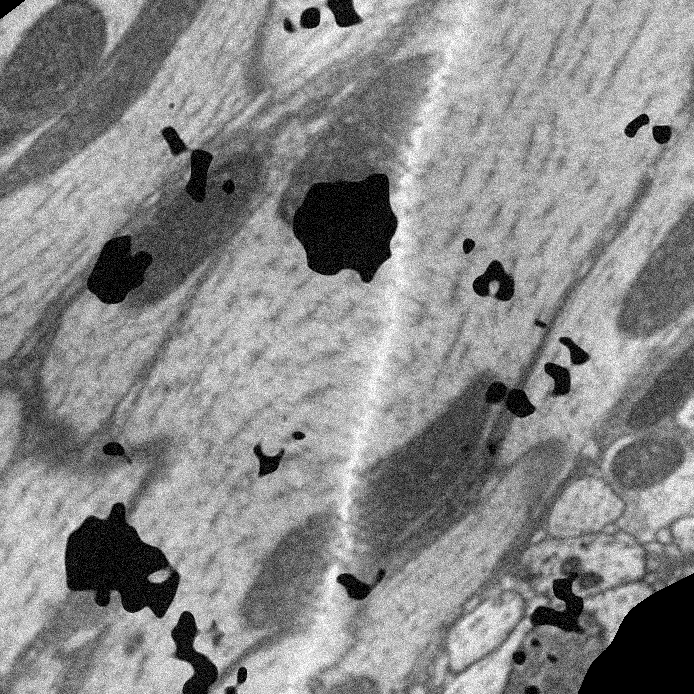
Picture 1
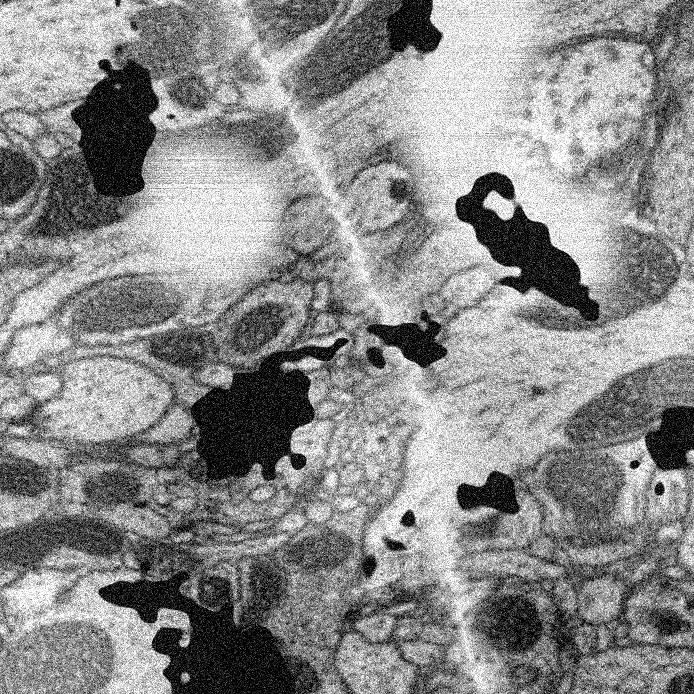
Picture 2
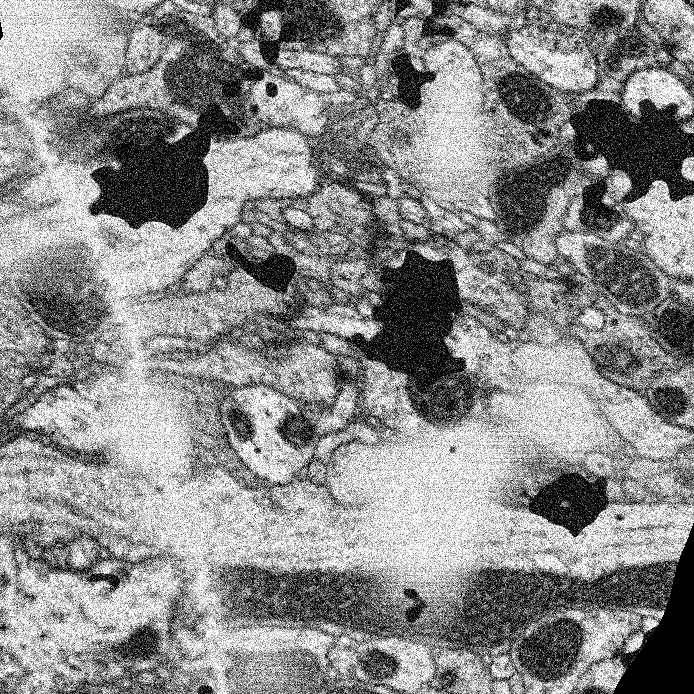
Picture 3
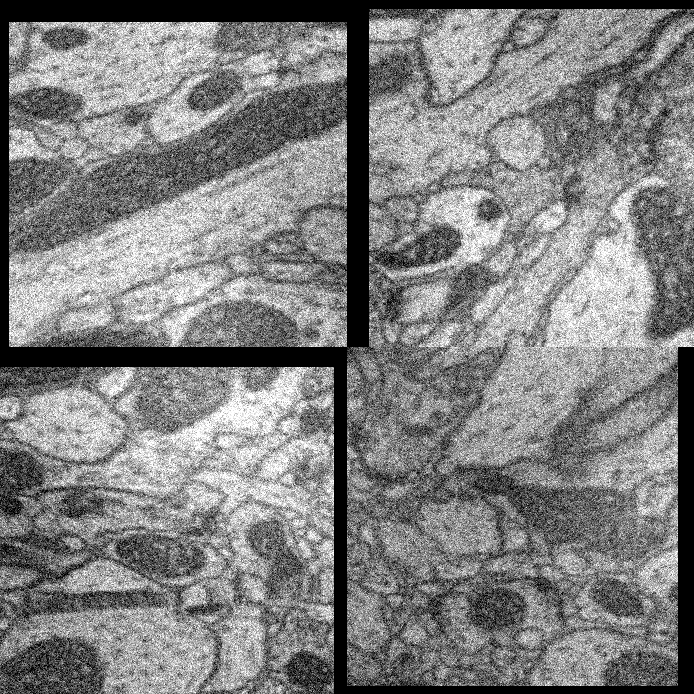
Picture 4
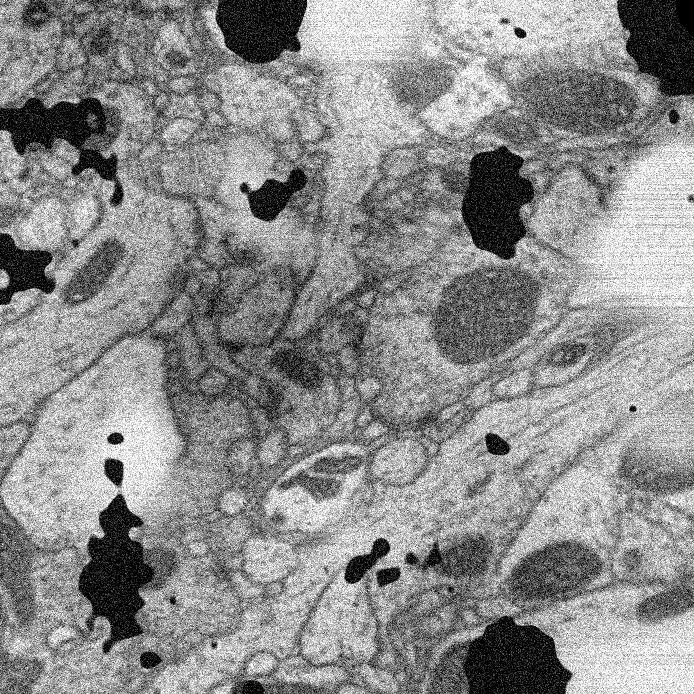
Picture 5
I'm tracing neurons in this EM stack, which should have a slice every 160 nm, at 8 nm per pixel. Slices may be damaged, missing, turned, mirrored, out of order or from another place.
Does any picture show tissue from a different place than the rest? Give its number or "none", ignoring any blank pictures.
1

